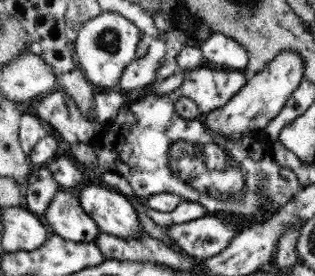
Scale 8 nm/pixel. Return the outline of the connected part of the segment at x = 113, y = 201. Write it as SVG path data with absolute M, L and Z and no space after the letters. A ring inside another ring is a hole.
M86 183L76 194L85 213L101 232L121 238L145 234L135 208L122 193L109 190L104 184Z

